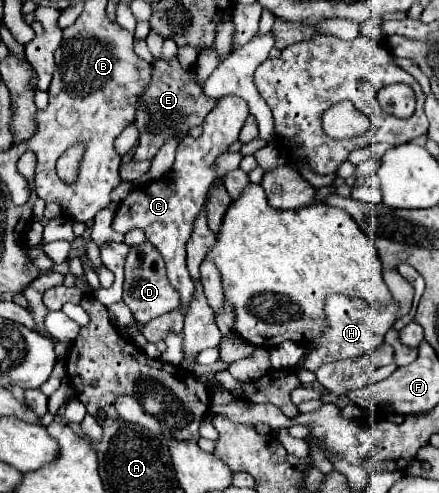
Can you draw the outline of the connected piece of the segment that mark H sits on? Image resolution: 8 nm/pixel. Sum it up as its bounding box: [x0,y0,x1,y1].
[304,295,396,373]

